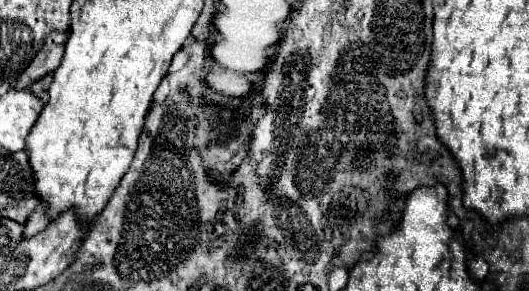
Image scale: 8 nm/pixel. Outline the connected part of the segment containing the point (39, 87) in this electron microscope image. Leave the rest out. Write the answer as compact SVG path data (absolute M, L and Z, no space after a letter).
M48 73L48 75L44 75L40 81L36 81L36 83L30 87L30 91L46 103L48 97L50 97L50 95L48 95L48 87L50 87L50 83L52 83L52 75Z

